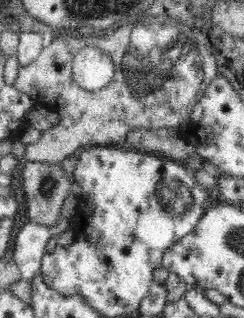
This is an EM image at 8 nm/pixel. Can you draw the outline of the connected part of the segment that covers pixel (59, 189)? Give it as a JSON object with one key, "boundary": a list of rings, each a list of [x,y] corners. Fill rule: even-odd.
{"boundary":[[[26,160],[20,169],[22,169],[22,185],[26,192],[28,221],[51,226],[63,224],[58,215],[64,200],[70,194],[72,177],[64,171],[59,161]]]}

